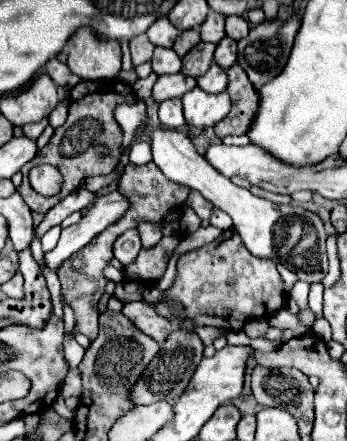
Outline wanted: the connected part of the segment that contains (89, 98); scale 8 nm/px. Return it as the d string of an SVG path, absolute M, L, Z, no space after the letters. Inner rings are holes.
M113 80L111 84L107 82L79 82L77 86L71 88L71 104L69 104L69 116L67 122L55 130L55 134L51 136L49 144L37 152L37 156L21 170L23 172L23 184L19 188L19 194L23 196L23 200L27 202L27 206L35 212L47 212L51 210L61 198L65 198L69 192L73 192L75 188L79 188L87 178L91 176L101 176L101 174L111 174L119 162L119 146L123 140L123 132L121 126L115 122L115 108L119 104L133 104L137 102L137 96L133 94L131 86L123 84L121 80ZM105 146L109 152L103 156L99 152L99 148ZM37 164L49 164L53 168L57 168L63 176L63 186L61 192L55 196L41 196L39 192L35 192L29 184L29 170Z

